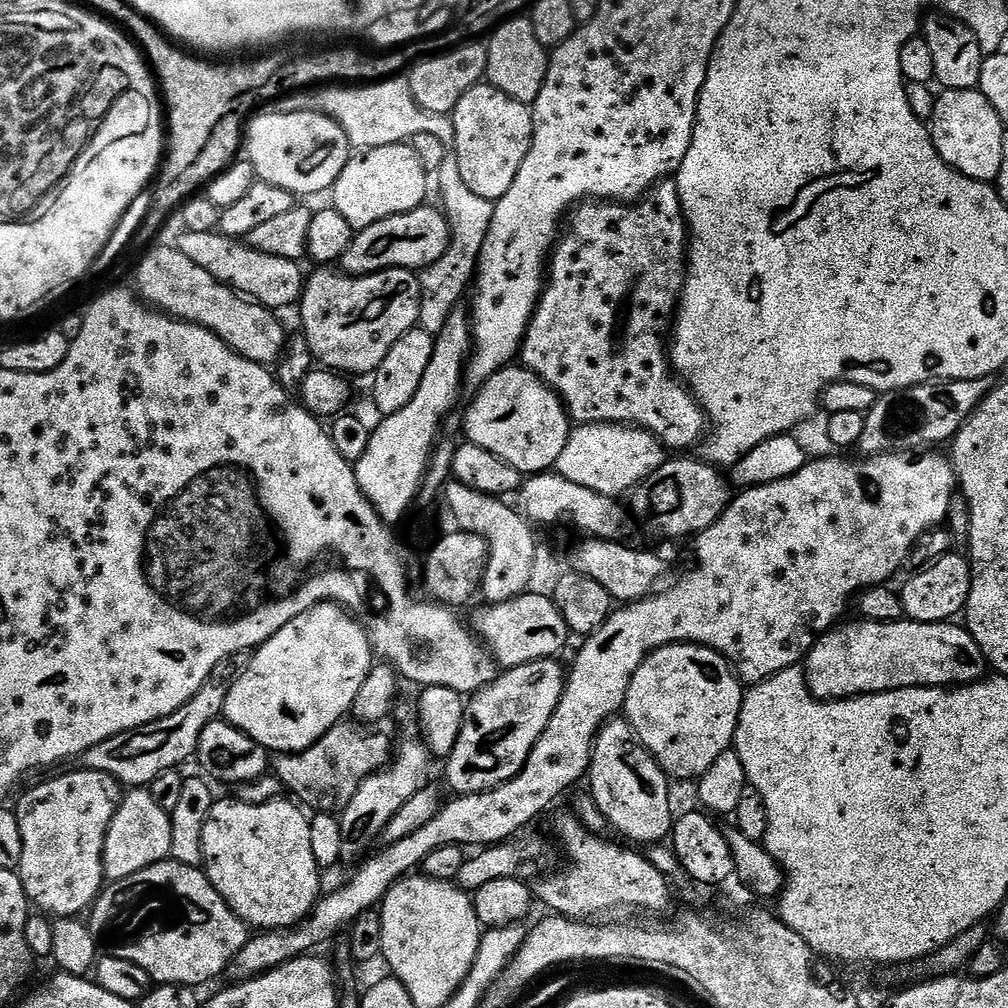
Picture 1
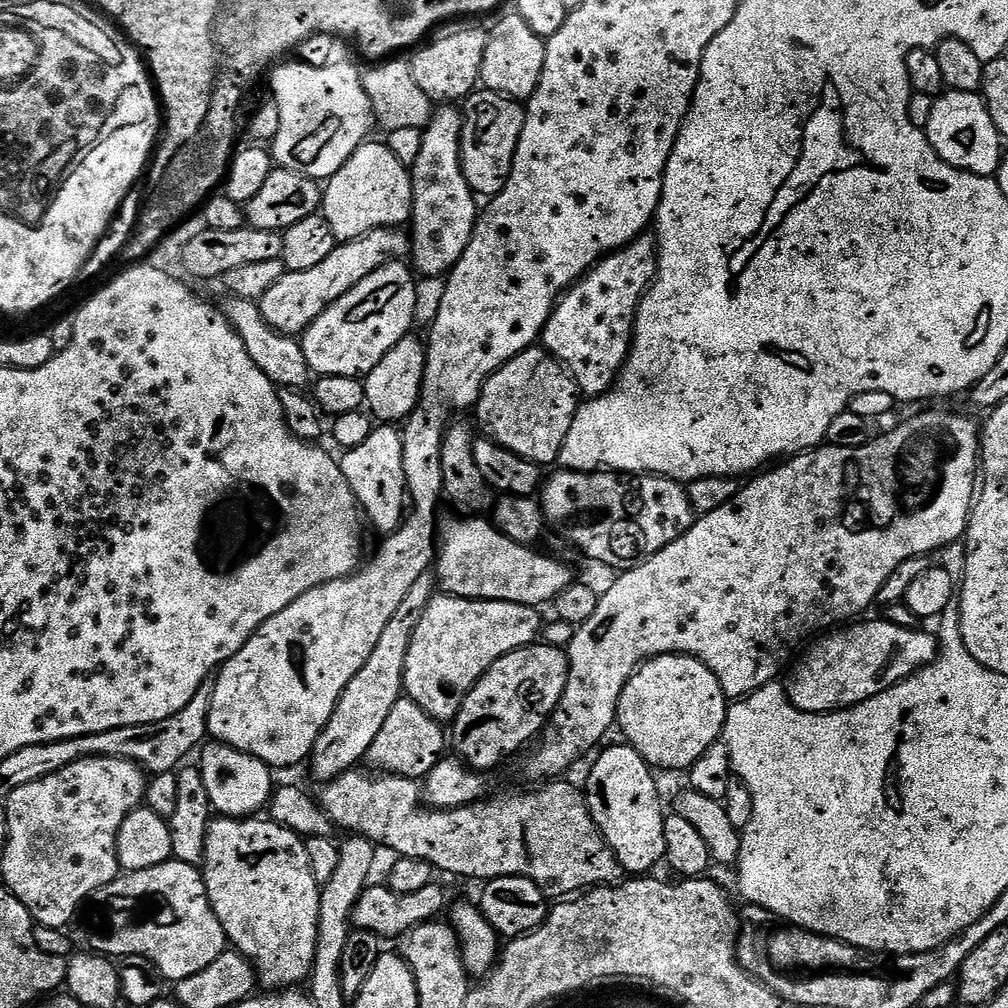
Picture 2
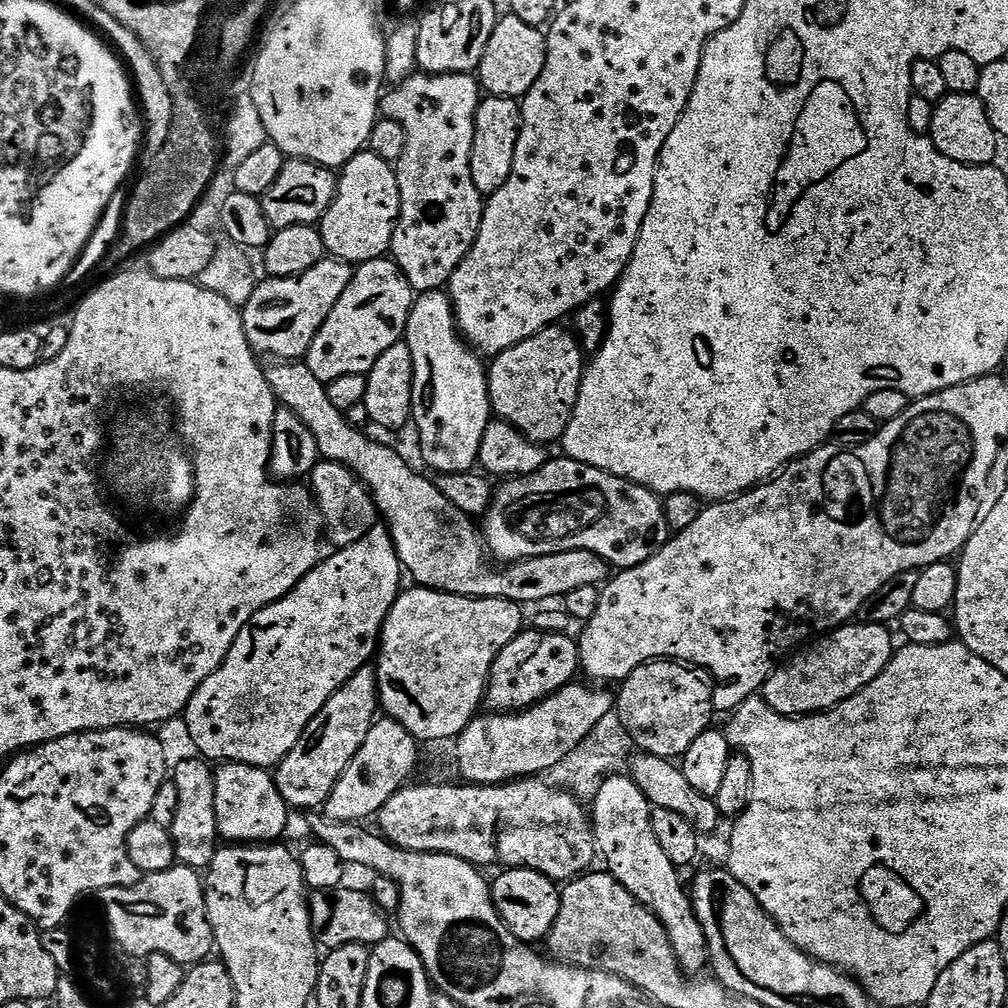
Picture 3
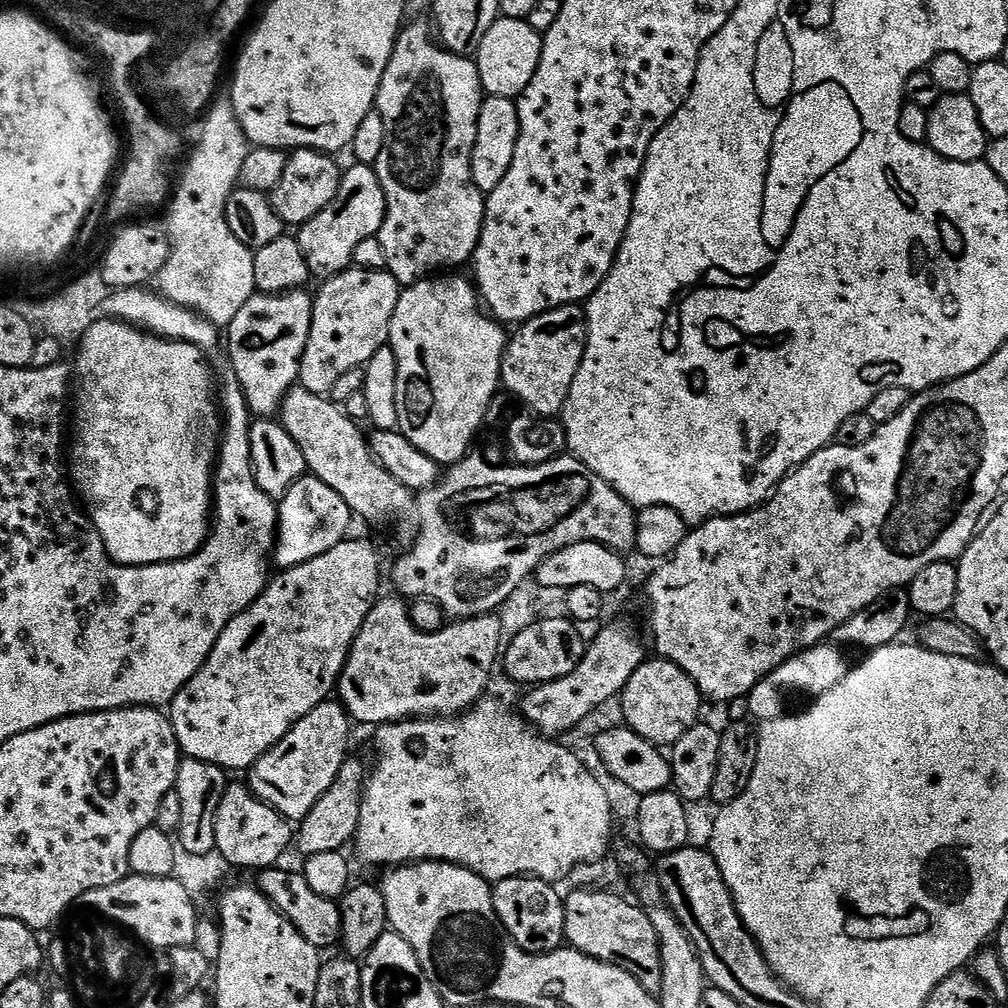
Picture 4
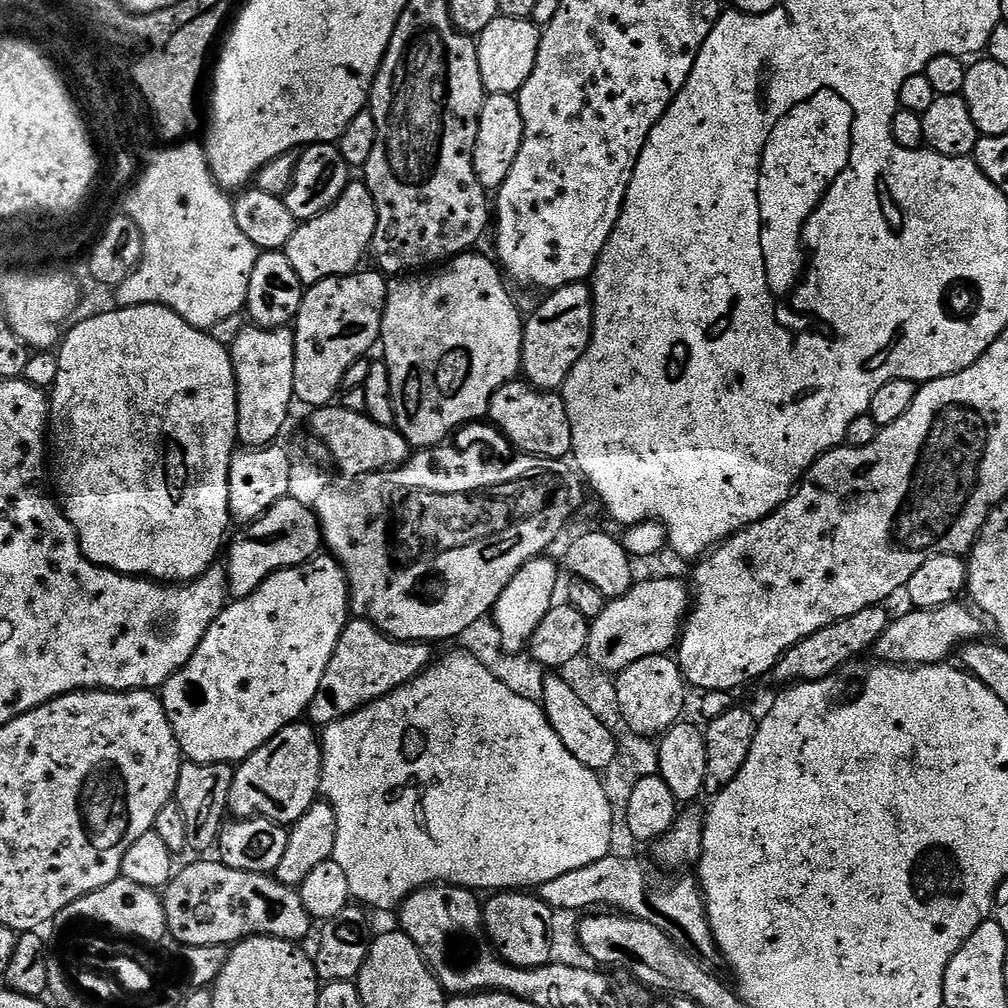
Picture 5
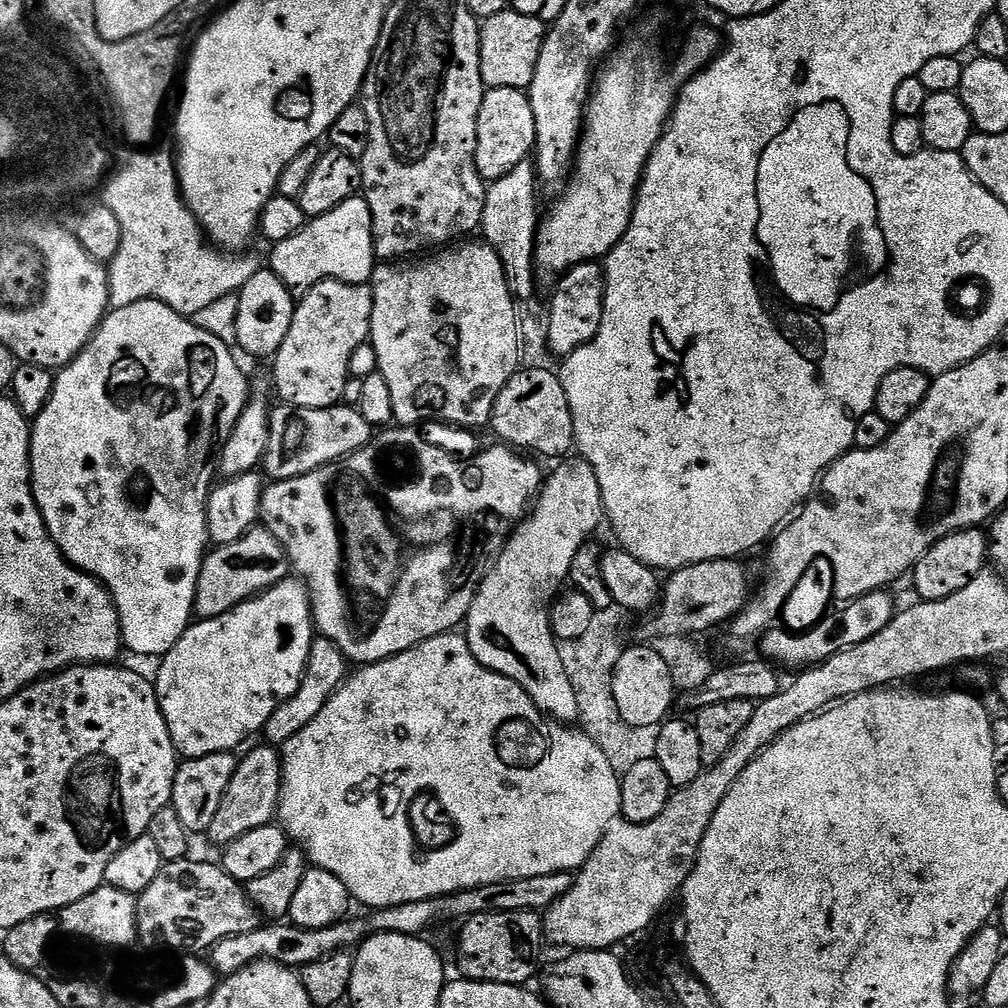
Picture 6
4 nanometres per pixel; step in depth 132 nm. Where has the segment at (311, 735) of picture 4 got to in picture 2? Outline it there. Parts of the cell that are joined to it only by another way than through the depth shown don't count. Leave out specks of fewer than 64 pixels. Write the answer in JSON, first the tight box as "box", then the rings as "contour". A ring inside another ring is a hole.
{"box":[310,571,438,782],"contour":[[[431,571],[424,572],[414,586],[410,586],[406,598],[394,610],[394,618],[386,622],[386,630],[382,630],[382,638],[378,638],[378,646],[374,646],[374,654],[350,678],[346,690],[336,707],[336,713],[326,722],[318,742],[314,742],[310,765],[312,772],[320,779],[320,782],[335,780],[343,772],[351,772],[357,767],[356,764],[367,757],[374,738],[378,738],[378,730],[386,722],[394,702],[402,698],[404,692],[404,667],[406,666],[406,650],[410,650],[410,638],[431,602],[433,596],[437,595],[438,581]]]}

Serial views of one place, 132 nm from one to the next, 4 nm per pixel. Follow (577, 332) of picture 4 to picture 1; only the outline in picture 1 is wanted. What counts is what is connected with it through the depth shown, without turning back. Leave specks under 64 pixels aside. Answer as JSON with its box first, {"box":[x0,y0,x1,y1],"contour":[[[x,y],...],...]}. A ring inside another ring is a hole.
{"box":[464,366,570,474],"contour":[[[509,366],[498,370],[471,399],[472,405],[464,416],[467,443],[482,446],[482,450],[490,450],[490,454],[502,458],[502,462],[514,466],[514,470],[522,474],[544,474],[555,469],[568,441],[570,417],[564,408],[564,401],[534,373],[523,366]]]}

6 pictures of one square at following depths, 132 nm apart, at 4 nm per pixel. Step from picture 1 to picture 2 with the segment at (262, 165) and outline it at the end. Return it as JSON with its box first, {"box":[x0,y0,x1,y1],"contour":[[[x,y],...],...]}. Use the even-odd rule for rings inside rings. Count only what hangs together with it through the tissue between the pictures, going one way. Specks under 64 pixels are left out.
{"box":[270,64,374,182],"contour":[[[284,64],[271,69],[272,96],[278,106],[280,125],[278,134],[270,141],[273,161],[286,170],[294,170],[306,178],[326,182],[335,172],[342,170],[345,162],[369,139],[368,131],[374,128],[372,103],[364,89],[361,69],[352,64],[324,64],[315,68],[312,64]]]}

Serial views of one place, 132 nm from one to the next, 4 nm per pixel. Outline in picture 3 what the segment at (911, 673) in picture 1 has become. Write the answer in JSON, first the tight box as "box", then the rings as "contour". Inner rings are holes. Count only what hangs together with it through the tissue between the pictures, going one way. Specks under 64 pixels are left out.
{"box":[762,622,894,716],"contour":[[[863,622],[841,624],[831,632],[813,639],[811,643],[801,647],[795,654],[789,655],[783,663],[777,666],[763,686],[762,699],[770,706],[770,710],[783,716],[811,716],[838,707],[842,702],[846,702],[846,698],[850,698],[866,686],[870,686],[870,682],[874,682],[874,678],[878,678],[878,674],[882,674],[882,670],[886,670],[894,651],[892,636],[888,632],[891,631],[883,624],[865,624]]]}

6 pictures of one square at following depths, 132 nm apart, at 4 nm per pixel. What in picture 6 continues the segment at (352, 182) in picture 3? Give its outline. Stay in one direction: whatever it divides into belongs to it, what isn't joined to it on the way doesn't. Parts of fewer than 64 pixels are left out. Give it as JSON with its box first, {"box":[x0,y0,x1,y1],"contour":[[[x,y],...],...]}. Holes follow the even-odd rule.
{"box":[270,194,378,294],"contour":[[[360,194],[342,202],[342,206],[334,206],[334,210],[330,210],[326,214],[311,217],[305,223],[304,228],[298,230],[298,234],[294,234],[285,240],[275,241],[271,248],[272,264],[270,264],[270,271],[278,278],[282,278],[282,282],[293,294],[309,292],[315,284],[321,284],[324,280],[340,280],[344,284],[368,284],[378,263],[374,238],[372,237],[370,206]]]}

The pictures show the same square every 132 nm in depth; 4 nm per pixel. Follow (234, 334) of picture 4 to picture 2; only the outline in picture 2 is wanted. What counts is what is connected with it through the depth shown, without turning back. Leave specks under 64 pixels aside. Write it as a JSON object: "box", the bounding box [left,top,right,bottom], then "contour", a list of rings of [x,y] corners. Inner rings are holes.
{"box":[258,227,412,337],"contour":[[[403,227],[376,228],[357,240],[337,243],[336,248],[330,250],[326,262],[318,262],[318,266],[310,270],[285,271],[284,276],[270,286],[258,302],[262,318],[266,318],[270,327],[279,332],[299,337],[331,304],[338,302],[342,294],[358,286],[362,278],[374,274],[374,270],[382,266],[403,261],[411,251],[412,241]]]}

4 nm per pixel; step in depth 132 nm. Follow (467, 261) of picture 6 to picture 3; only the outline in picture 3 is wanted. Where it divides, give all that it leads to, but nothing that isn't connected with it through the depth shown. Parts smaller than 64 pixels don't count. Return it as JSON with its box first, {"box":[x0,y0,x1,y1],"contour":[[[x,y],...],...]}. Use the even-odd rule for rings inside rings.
{"box":[403,290,493,474],"contour":[[[437,290],[434,292],[422,292],[415,297],[408,325],[404,331],[403,343],[410,346],[410,358],[414,362],[414,382],[412,383],[412,419],[411,423],[416,424],[416,432],[420,435],[420,452],[424,460],[433,468],[433,473],[443,474],[445,472],[471,472],[477,467],[480,458],[480,447],[482,446],[482,434],[486,434],[486,426],[489,420],[493,419],[492,403],[488,397],[488,373],[483,359],[466,343],[456,327],[456,312],[452,308],[452,297],[447,291]]]}

